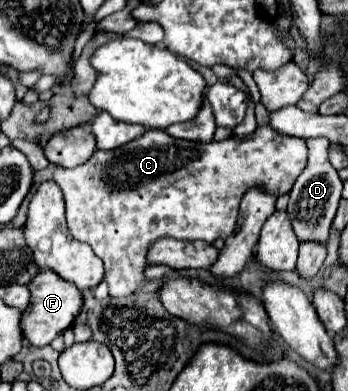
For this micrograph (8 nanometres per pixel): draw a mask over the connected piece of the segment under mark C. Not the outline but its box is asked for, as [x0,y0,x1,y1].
[54,128,308,298]

